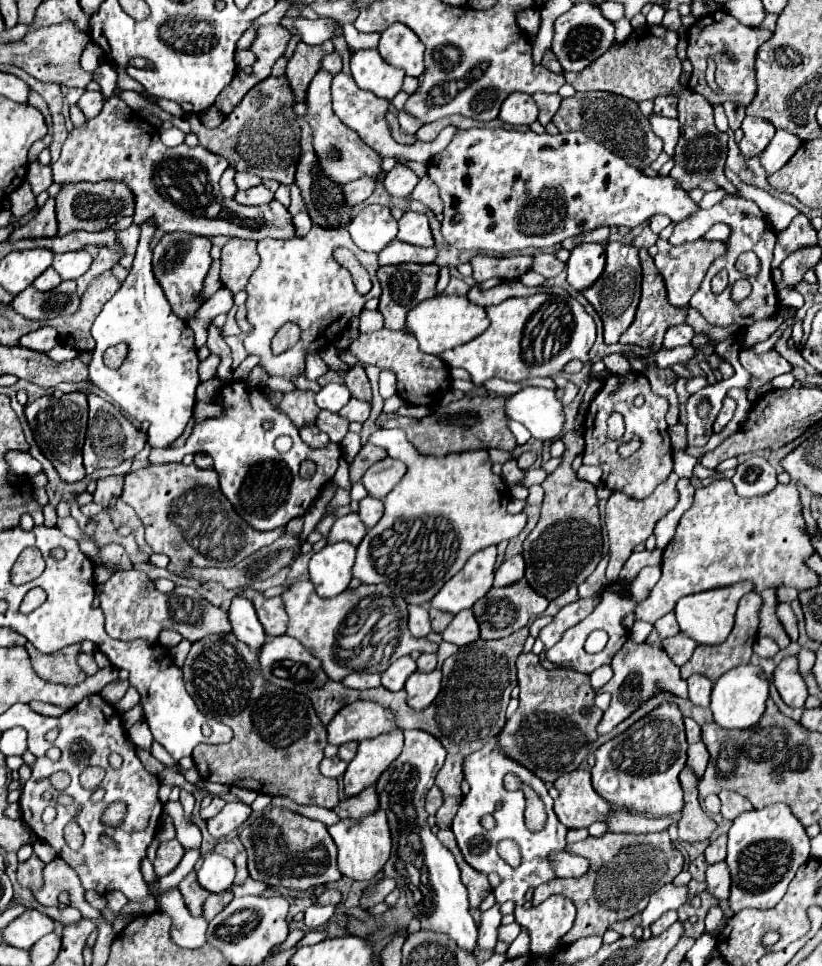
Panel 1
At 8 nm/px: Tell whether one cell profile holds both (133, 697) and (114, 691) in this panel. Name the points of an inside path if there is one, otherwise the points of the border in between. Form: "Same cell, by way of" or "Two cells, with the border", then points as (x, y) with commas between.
Two cells, with the border (114, 705), (119, 703), (119, 701), (125, 696), (130, 685)

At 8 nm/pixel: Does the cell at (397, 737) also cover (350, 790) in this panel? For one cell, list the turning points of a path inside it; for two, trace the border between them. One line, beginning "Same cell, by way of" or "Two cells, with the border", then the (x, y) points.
Same cell, by way of (373, 764)

